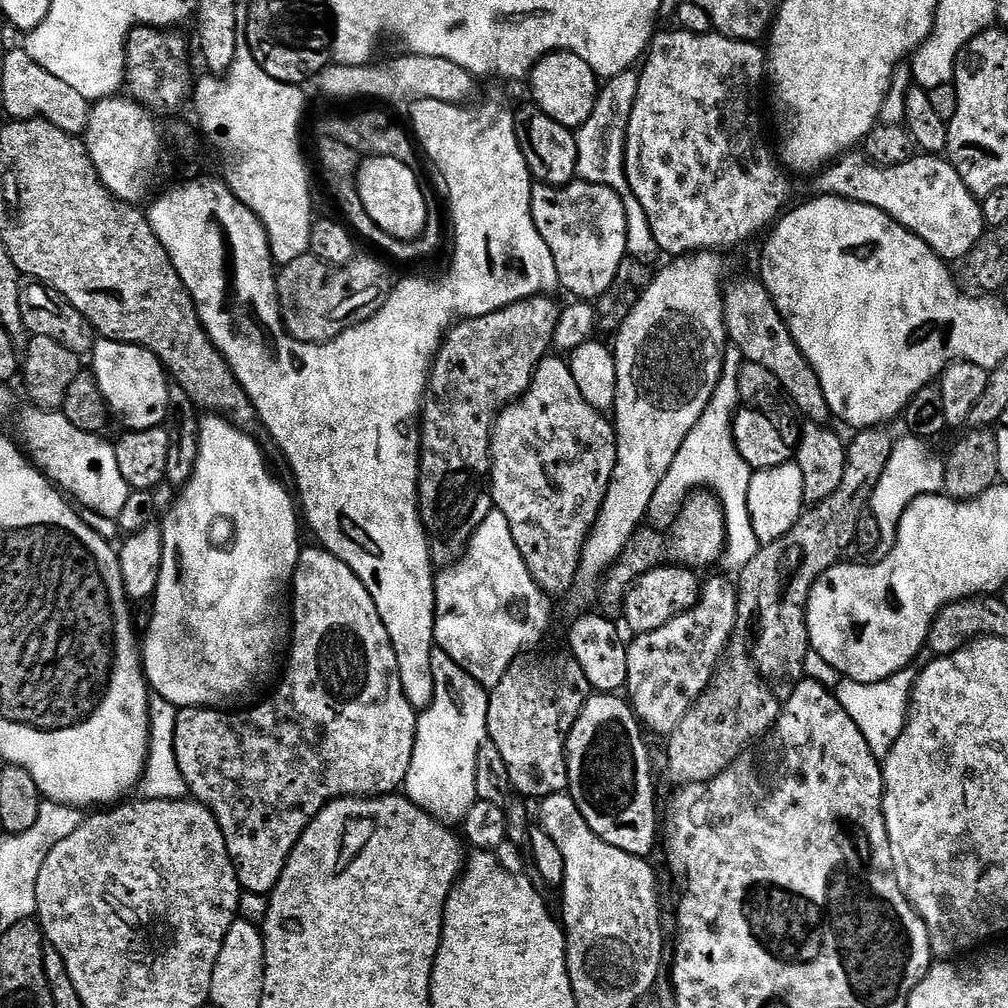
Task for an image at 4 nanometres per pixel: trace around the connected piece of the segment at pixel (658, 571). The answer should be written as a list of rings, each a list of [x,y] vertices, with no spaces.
[[[664,564],[637,576],[624,593],[622,609],[624,620],[632,634],[653,632],[669,627],[677,618],[683,617],[700,602],[702,580],[691,568],[681,568],[675,564]]]

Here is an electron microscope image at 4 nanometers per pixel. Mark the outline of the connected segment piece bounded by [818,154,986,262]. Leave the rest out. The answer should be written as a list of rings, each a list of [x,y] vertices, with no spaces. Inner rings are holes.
[[[848,154],[843,158],[837,159],[835,162],[827,165],[819,173],[818,179],[820,179],[820,192],[826,196],[841,196],[844,200],[853,200],[854,202],[858,202],[859,204],[869,204],[870,206],[874,206],[878,210],[882,210],[888,215],[892,220],[898,221],[903,228],[909,228],[911,232],[913,232],[918,238],[922,238],[926,243],[929,244],[934,251],[938,253],[945,261],[953,262],[952,260],[960,260],[963,261],[965,257],[967,257],[968,253],[972,251],[972,248],[976,243],[980,240],[981,236],[984,235],[986,231],[986,223],[984,224],[984,212],[980,209],[981,201],[977,199],[977,197],[972,195],[972,191],[970,191],[966,185],[962,182],[962,178],[957,174],[956,167],[953,164],[949,164],[947,159],[941,158],[936,154],[920,154],[915,158],[906,161],[905,164],[895,164],[894,166],[890,166],[889,168],[885,168],[883,166],[877,166],[872,163],[871,160],[868,159],[867,156],[863,154],[857,154],[857,156],[852,156],[856,154]]]

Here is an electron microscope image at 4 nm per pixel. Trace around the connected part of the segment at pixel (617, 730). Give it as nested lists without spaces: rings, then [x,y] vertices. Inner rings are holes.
[[[610,694],[590,697],[583,708],[577,711],[566,740],[567,785],[566,792],[574,800],[576,808],[599,838],[616,846],[628,854],[649,859],[658,846],[659,831],[656,828],[655,810],[658,800],[650,800],[655,795],[654,787],[644,782],[637,794],[637,773],[631,769],[618,773],[616,765],[609,759],[631,759],[629,727],[636,716],[620,698]],[[615,784],[622,790],[618,795],[610,788]]]

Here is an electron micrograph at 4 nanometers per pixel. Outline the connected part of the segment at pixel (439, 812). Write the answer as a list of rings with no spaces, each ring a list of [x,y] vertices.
[[[434,648],[431,652],[430,668],[434,682],[433,700],[419,713],[415,746],[407,768],[403,791],[418,808],[439,823],[458,826],[478,800],[476,792],[477,748],[487,732],[489,691],[477,681],[473,673],[462,670],[453,659],[442,650]]]

